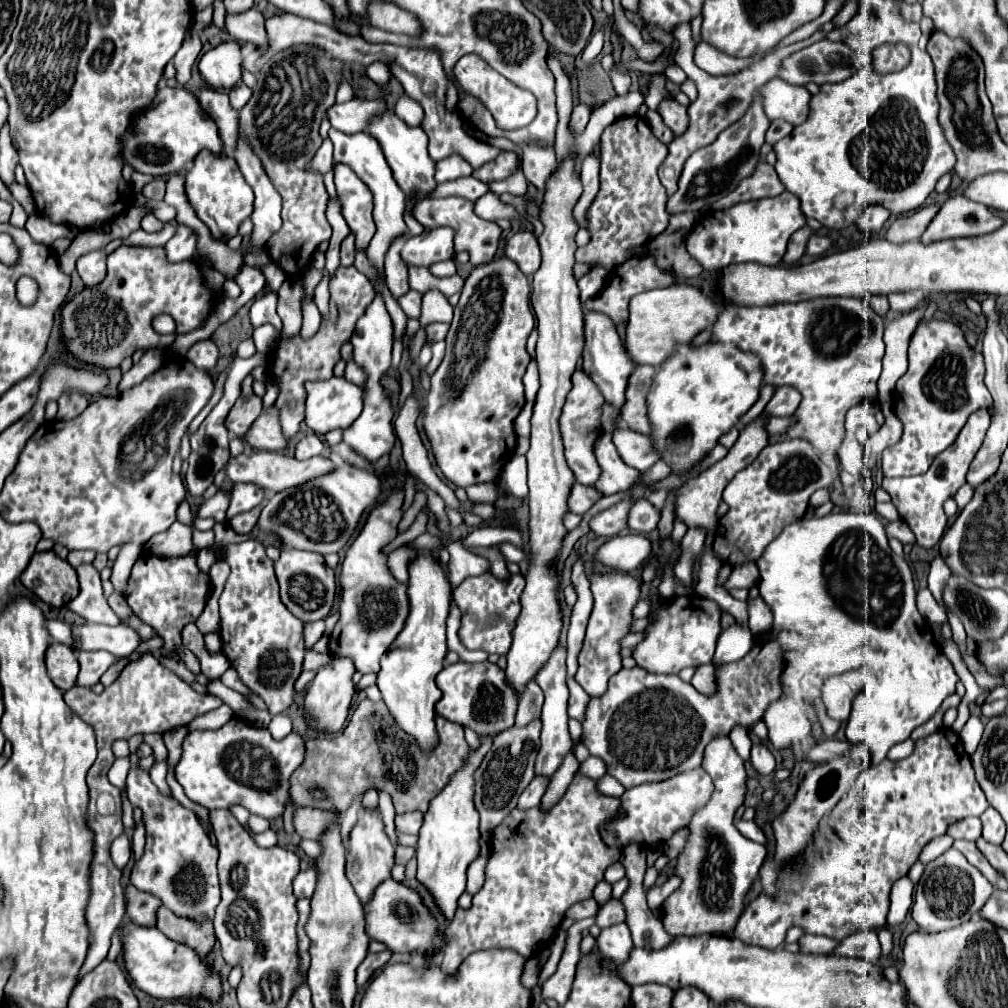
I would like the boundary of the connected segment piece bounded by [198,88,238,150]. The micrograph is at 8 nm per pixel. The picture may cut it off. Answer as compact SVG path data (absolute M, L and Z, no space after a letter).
M202 88L198 102L204 112L216 122L224 148L234 150L238 142L238 112L230 106L228 94L212 88Z

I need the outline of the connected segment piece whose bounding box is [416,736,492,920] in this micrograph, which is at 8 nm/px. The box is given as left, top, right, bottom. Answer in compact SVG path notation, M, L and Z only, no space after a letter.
M480 738L482 746L476 752L470 752L468 764L464 764L462 772L454 774L454 780L430 802L428 812L424 814L424 822L420 828L418 838L418 870L416 880L426 886L426 890L432 894L434 904L442 912L446 920L454 918L454 912L458 908L458 898L462 896L466 888L466 868L468 864L478 858L478 812L472 804L474 798L474 770L482 762L482 756L490 750L492 738Z

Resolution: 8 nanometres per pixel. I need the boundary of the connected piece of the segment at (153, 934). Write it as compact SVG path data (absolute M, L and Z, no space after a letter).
M126 922L122 926L122 958L126 972L134 980L134 984L154 998L190 1000L202 996L214 1002L222 996L220 976L210 972L206 962L198 960L198 956L194 956L190 948L186 948L184 944L174 944L156 928L142 928L134 922Z

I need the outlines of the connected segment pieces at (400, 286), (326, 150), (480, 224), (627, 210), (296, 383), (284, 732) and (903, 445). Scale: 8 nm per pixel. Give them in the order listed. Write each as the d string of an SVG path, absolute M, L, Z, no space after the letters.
M406 232L402 236L394 238L390 248L388 248L388 252L386 252L386 258L384 258L386 284L388 284L388 288L390 288L394 298L400 298L402 294L406 294L410 290L408 288L408 266L400 258L400 248L406 242L406 238L408 238Z
M324 138L320 150L316 152L314 160L310 162L310 168L314 168L316 172L326 174L332 168L332 164L334 164L334 160L332 160L332 140L330 138Z
M446 196L446 198L432 198L432 200L424 200L424 206L416 206L414 208L414 218L426 226L426 228L436 228L436 226L450 226L456 230L456 252L468 250L470 252L470 262L474 266L486 264L494 258L494 252L498 248L498 240L500 240L500 226L488 220L482 220L480 216L476 216L474 212L474 204L470 200L458 198L458 196Z
M626 116L604 128L600 136L600 190L586 210L590 242L576 250L576 262L614 270L630 258L634 248L648 244L666 230L666 190L658 180L658 166L666 154L668 148L640 116Z
M340 266L334 272L334 276L330 278L330 302L328 302L330 314L328 314L328 318L322 318L320 330L308 340L304 340L300 334L278 340L276 348L268 354L266 374L280 388L274 408L278 412L282 434L286 436L286 440L292 440L298 434L300 424L304 420L304 400L306 400L304 384L314 382L314 380L332 378L334 360L340 360L340 346L350 340L350 336L354 332L354 324L366 312L366 308L374 300L374 294L376 292L374 292L372 284L354 266L350 266L350 268Z
M286 714L274 716L270 726L268 726L268 732L274 736L274 740L282 740L292 732L292 720Z
M930 318L928 322L922 322L916 332L910 338L910 366L908 372L898 380L894 388L894 414L902 422L902 436L894 446L888 446L882 452L882 472L884 476L916 476L924 474L934 456L946 450L966 424L968 416L976 412L978 408L990 408L992 396L984 383L985 364L981 353L970 348L970 344L964 338L964 332L960 326L948 322L948 320L936 320Z

